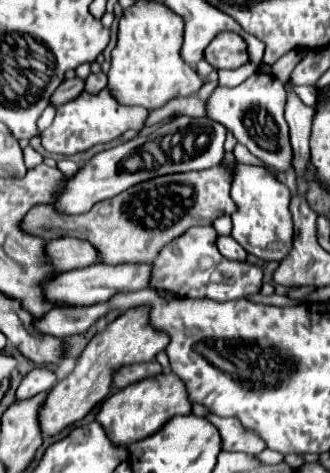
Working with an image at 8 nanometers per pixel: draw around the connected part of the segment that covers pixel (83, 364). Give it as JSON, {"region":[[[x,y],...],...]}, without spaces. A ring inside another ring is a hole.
{"region":[[[134,308],[110,322],[102,332],[98,332],[86,350],[82,352],[76,368],[60,380],[48,394],[44,408],[40,410],[40,426],[48,436],[58,434],[66,428],[66,424],[74,424],[82,420],[96,404],[100,404],[112,388],[112,372],[116,368],[124,368],[124,364],[140,364],[154,360],[158,352],[162,352],[168,344],[168,336],[156,332],[148,322],[148,312],[144,308]]]}

